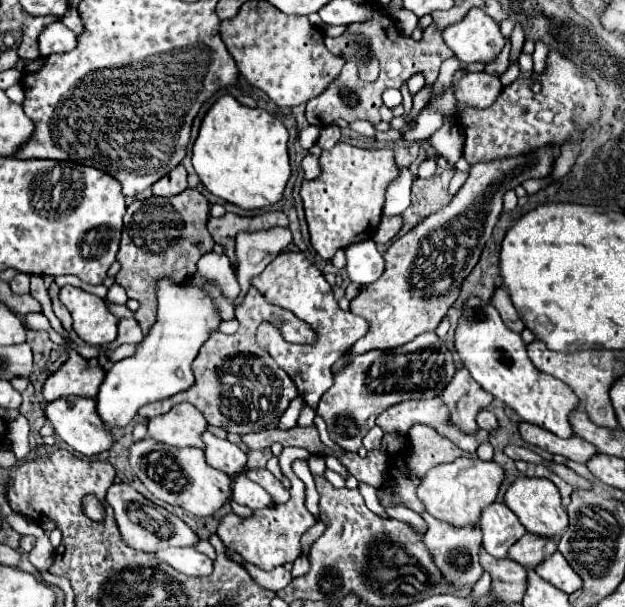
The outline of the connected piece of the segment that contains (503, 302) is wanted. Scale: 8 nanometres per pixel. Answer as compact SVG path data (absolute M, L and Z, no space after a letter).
M497 287L497 289L493 291L491 303L497 307L503 323L505 323L511 331L515 331L515 333L521 333L521 331L523 331L525 325L523 325L523 321L519 319L519 315L517 315L517 311L515 311L515 307L513 307L507 291L505 291L505 287Z

